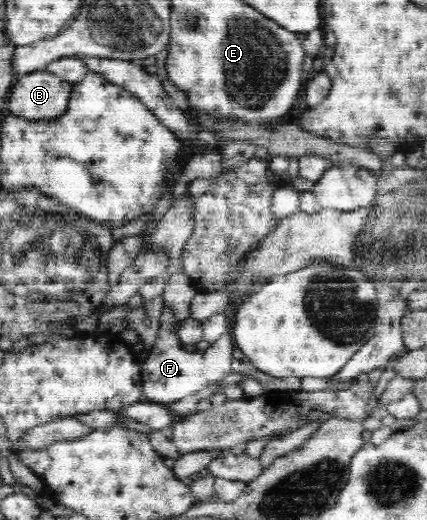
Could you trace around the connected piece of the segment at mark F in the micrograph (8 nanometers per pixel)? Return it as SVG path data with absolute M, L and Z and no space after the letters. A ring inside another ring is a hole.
M161 329L158 341L152 346L152 350L148 352L148 356L142 364L144 399L168 406L186 396L197 394L200 390L210 387L210 384L222 382L232 371L230 364L232 364L234 345L232 332L228 332L220 340L211 343L205 351L190 352L186 351L177 332Z

